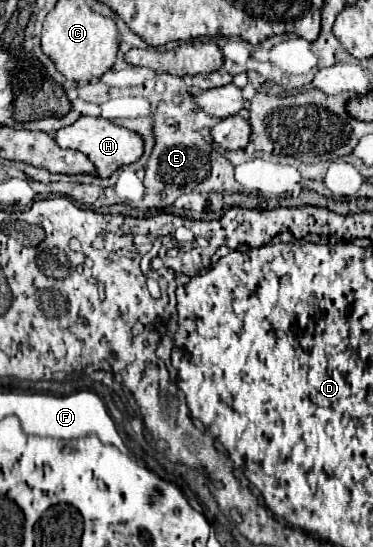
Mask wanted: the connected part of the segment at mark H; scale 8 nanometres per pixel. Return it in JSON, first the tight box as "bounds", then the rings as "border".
{"bounds":[56,116,144,178],"border":[[[90,116],[78,118],[74,124],[56,132],[56,142],[62,148],[72,148],[72,150],[84,152],[94,162],[96,174],[100,178],[110,178],[120,166],[132,164],[144,154],[144,138],[140,134],[136,134],[134,130],[122,128],[106,118],[90,118]]]}

